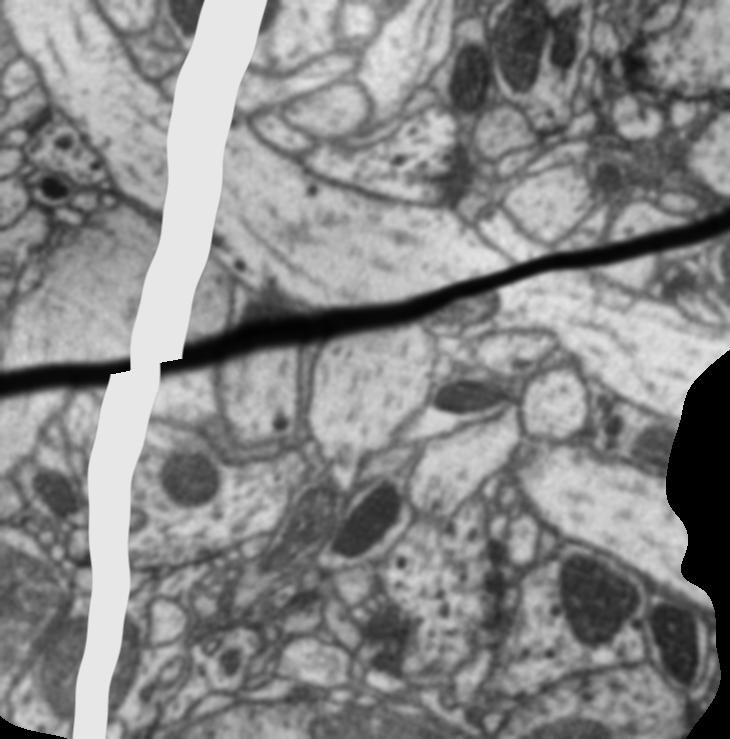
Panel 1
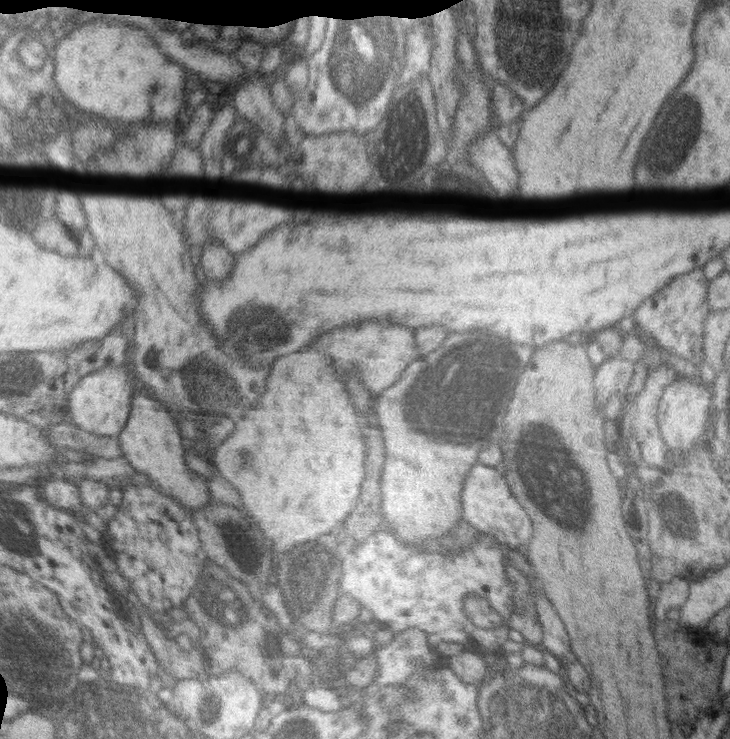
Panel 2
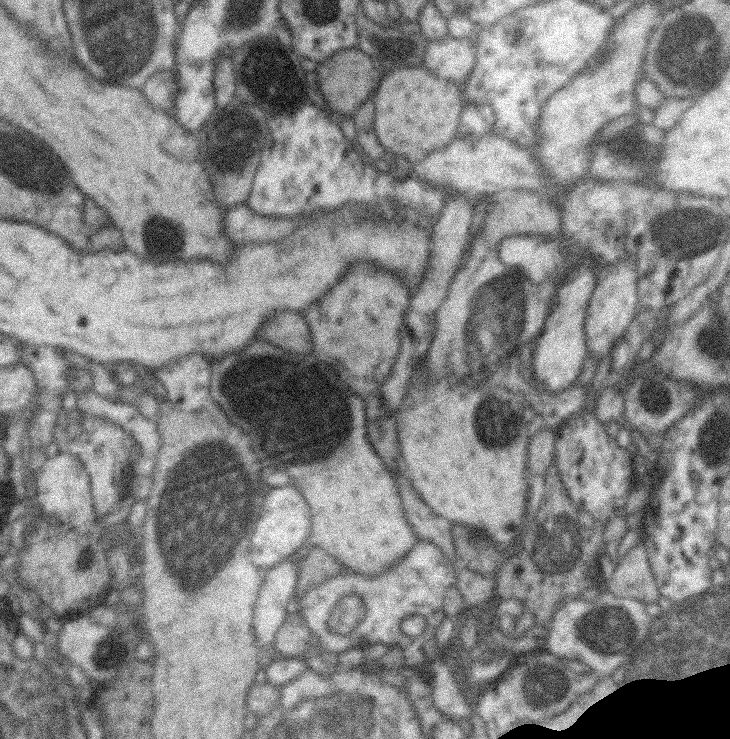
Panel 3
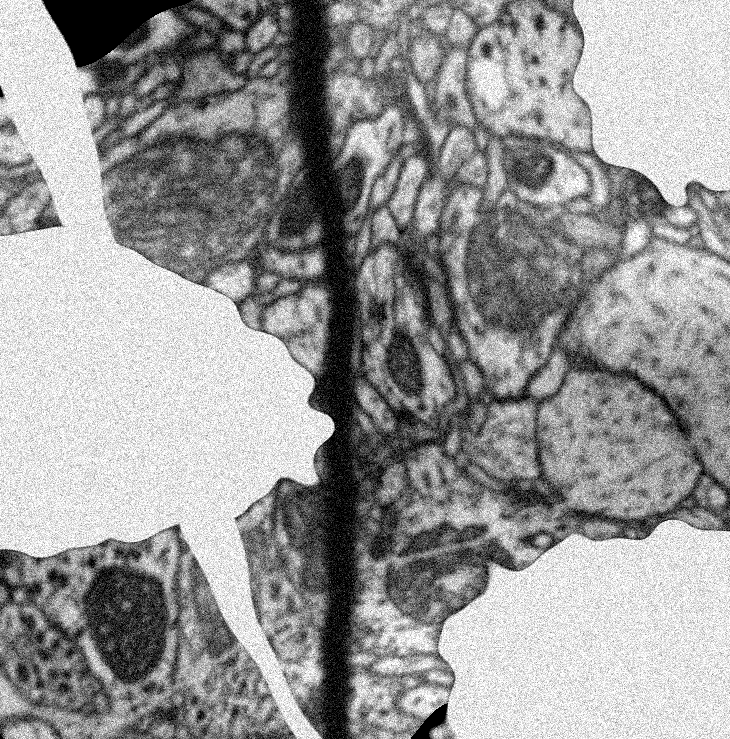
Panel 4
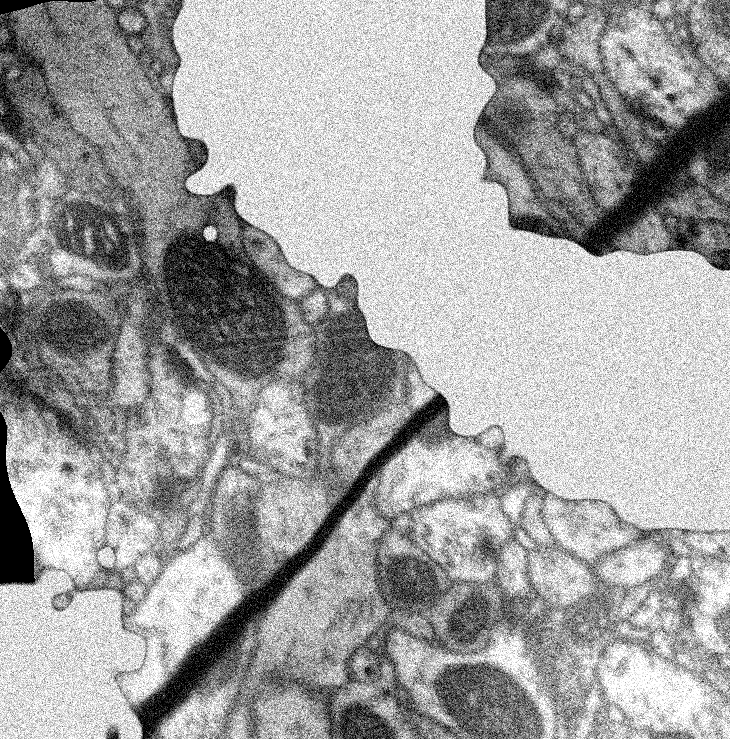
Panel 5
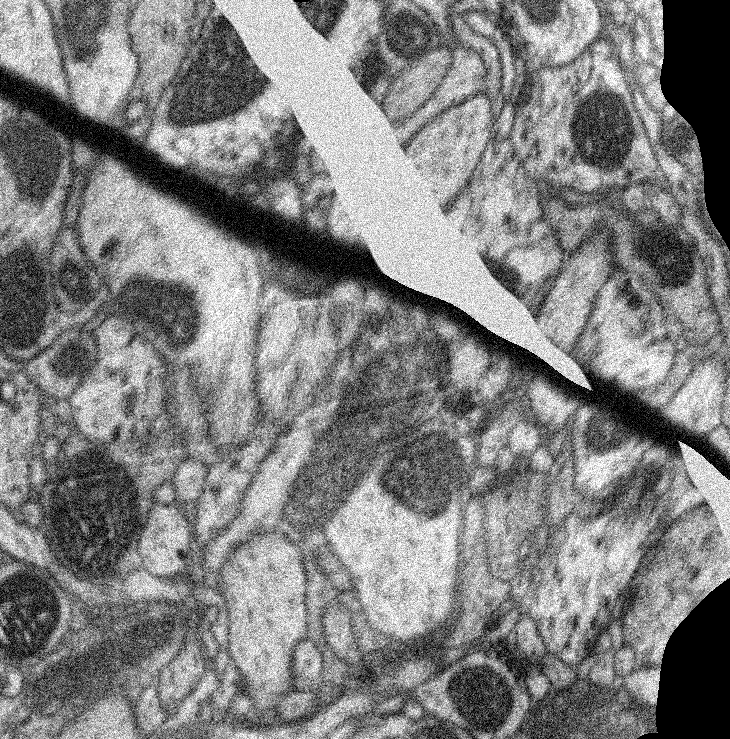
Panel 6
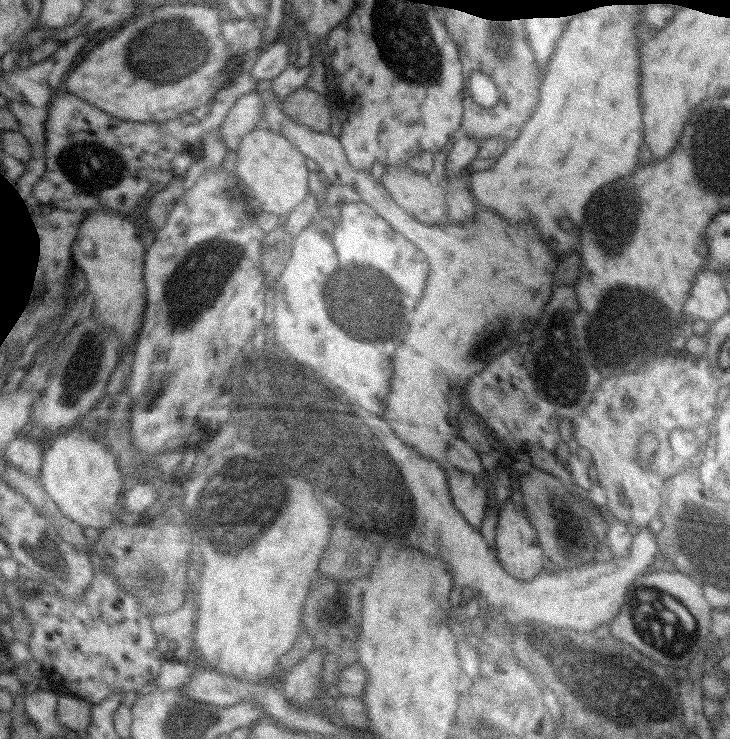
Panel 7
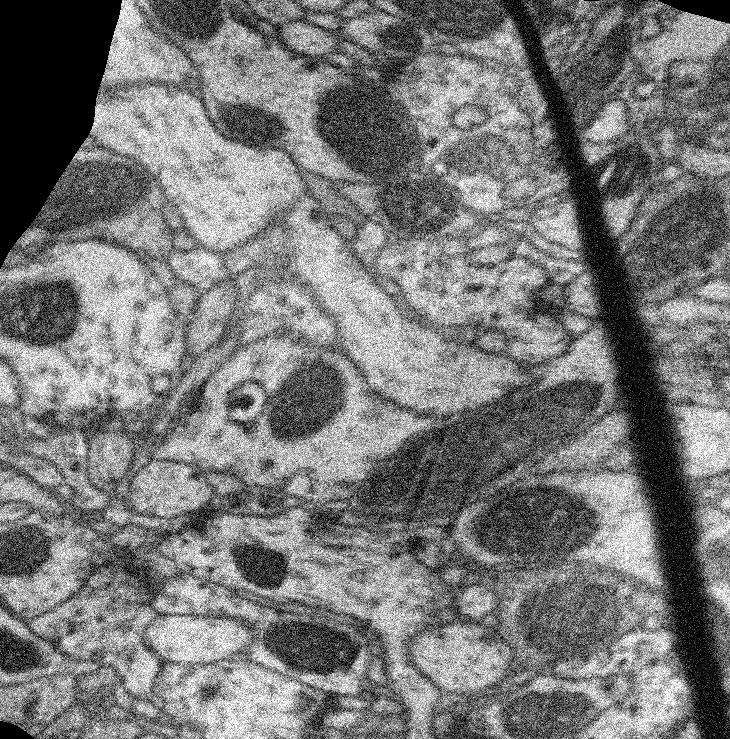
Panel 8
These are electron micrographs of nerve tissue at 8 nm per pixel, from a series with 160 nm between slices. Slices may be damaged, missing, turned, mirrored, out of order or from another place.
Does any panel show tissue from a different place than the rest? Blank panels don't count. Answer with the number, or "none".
4

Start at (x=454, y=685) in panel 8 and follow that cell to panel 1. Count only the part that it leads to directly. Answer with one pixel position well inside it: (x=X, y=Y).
(x=554, y=406)

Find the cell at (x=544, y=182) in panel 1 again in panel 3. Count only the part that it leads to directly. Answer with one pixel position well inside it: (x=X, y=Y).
(x=414, y=111)

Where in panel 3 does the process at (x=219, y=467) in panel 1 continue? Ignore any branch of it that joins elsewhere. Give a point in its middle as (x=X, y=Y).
(x=411, y=589)

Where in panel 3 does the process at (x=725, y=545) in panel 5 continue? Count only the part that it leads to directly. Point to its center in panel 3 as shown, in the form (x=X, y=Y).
(x=530, y=54)

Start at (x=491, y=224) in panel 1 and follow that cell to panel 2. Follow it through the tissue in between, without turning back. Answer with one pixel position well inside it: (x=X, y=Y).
(x=212, y=208)

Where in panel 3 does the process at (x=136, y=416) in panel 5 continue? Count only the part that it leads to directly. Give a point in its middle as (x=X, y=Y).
(x=104, y=449)

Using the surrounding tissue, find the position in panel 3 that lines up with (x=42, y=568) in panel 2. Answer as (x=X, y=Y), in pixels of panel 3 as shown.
(x=708, y=471)

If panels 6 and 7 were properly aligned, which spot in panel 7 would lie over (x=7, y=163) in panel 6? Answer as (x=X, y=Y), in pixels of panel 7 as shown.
(x=652, y=210)

